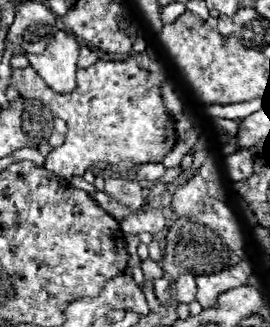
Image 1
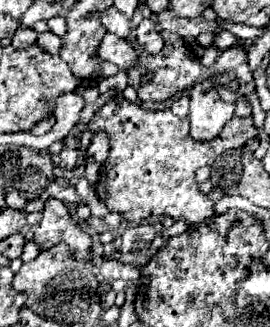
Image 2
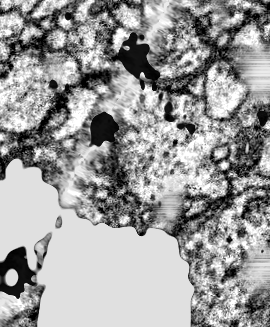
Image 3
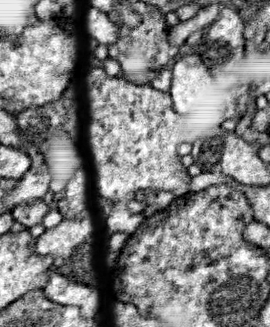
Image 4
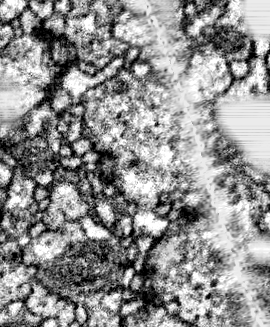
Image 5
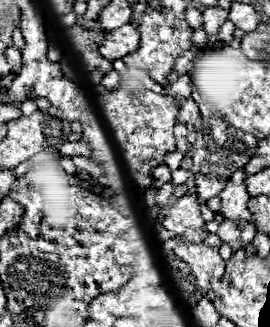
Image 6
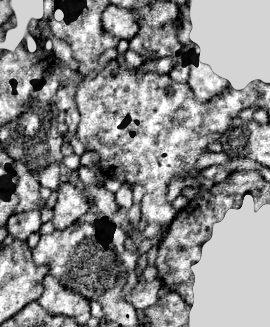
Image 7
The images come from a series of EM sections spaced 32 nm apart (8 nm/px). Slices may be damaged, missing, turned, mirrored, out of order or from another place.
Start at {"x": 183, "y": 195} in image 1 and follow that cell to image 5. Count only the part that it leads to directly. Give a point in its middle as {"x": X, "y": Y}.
{"x": 66, "y": 205}

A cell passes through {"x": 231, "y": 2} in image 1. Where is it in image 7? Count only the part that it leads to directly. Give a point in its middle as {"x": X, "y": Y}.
{"x": 3, "y": 9}

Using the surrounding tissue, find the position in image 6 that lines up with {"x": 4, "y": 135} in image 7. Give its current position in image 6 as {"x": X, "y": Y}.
{"x": 249, "y": 141}

